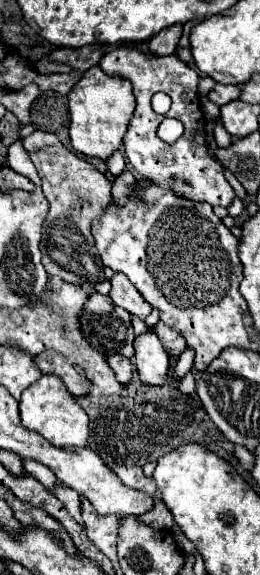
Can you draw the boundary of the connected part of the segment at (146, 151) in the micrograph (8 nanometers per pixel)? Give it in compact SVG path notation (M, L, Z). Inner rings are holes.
M116 47L116 49L108 51L102 57L100 67L108 75L126 77L134 87L136 111L134 111L130 129L124 137L124 153L126 153L126 159L130 161L130 165L136 169L136 173L140 173L144 179L148 179L160 187L172 189L176 195L180 195L184 199L206 201L210 205L228 207L234 199L234 189L226 181L220 163L216 163L208 155L208 149L204 143L206 121L204 121L200 95L198 95L200 75L194 69L190 69L184 61L180 61L176 55L168 55L168 57L142 55L134 49L126 49L126 47ZM156 91L164 91L172 99L172 107L166 115L154 113L154 109L150 105L152 95ZM166 117L176 117L178 121L184 123L184 135L172 145L160 141L160 137L156 135L156 127Z

